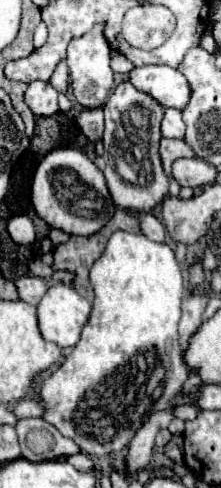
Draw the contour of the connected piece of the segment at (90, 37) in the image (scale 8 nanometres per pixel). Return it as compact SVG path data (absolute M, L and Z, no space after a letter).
M98 23L84 37L74 39L68 45L66 63L68 63L70 79L72 79L74 99L86 109L100 107L106 101L106 97L110 95L110 89L114 83L114 77L112 77L114 73L110 69L110 45L108 45L102 29L104 29L104 25Z

